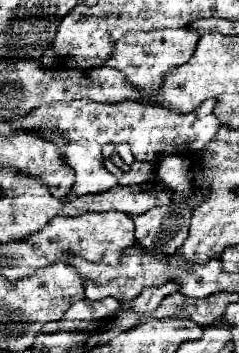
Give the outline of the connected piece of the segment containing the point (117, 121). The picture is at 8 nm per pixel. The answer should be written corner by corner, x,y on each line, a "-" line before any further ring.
207,99
201,103
201,107
189,115
177,115
169,109
163,109
159,105
143,105
139,101
123,101
123,105
99,105
95,101
71,101
67,105
51,105
51,109
35,109
31,117
23,117
23,125
35,127
35,125
59,125
59,129
43,129
43,135
65,135
69,143
65,145
65,159
75,171
75,183
71,187
69,197
81,197
81,195
95,195
103,193
118,184
118,179
103,166
101,161
101,147
105,143
129,143
131,151
135,153
137,161
151,161
157,163
163,159
163,155
193,155
211,137
219,131
219,121
213,115
215,99

